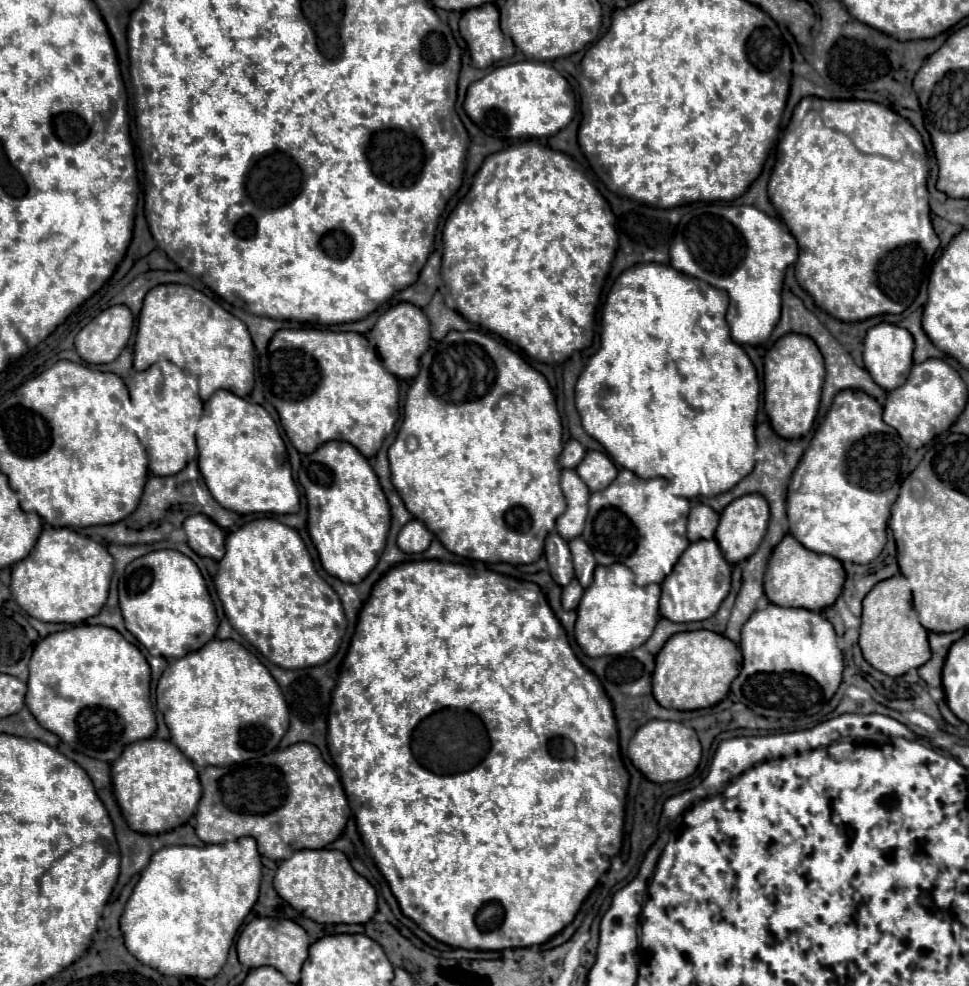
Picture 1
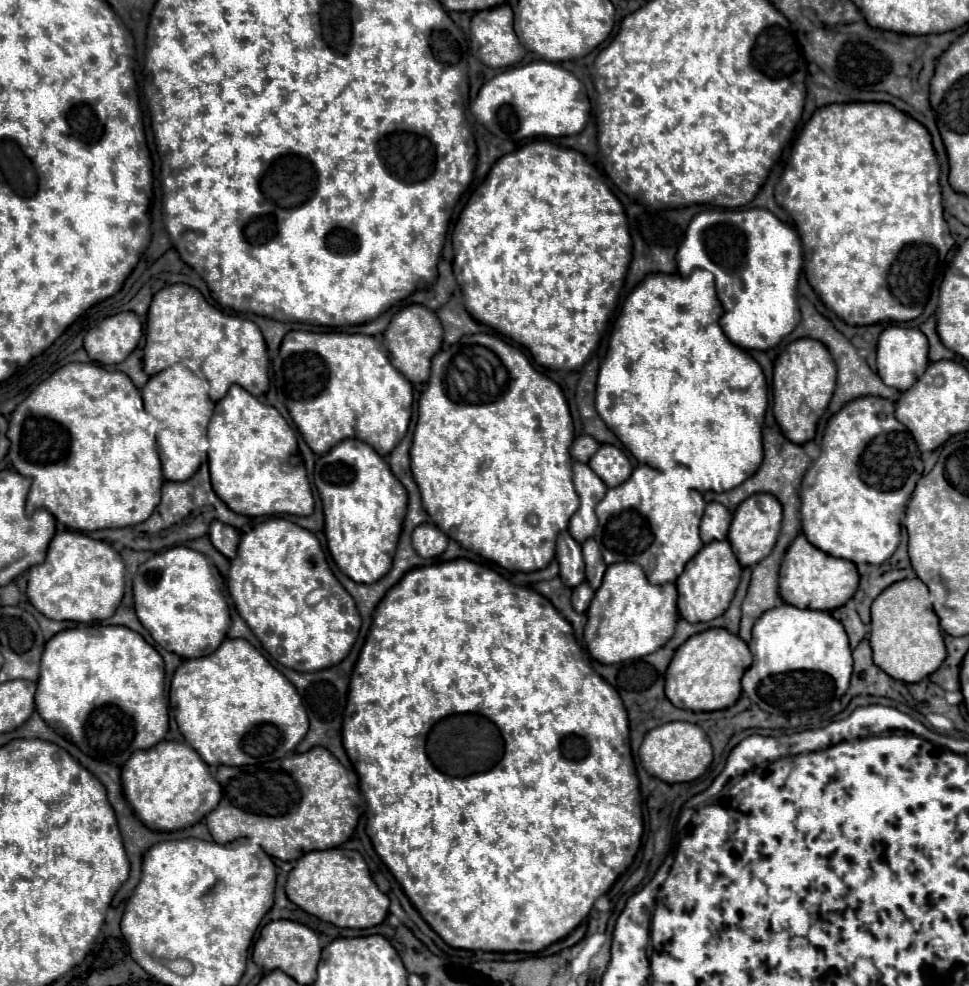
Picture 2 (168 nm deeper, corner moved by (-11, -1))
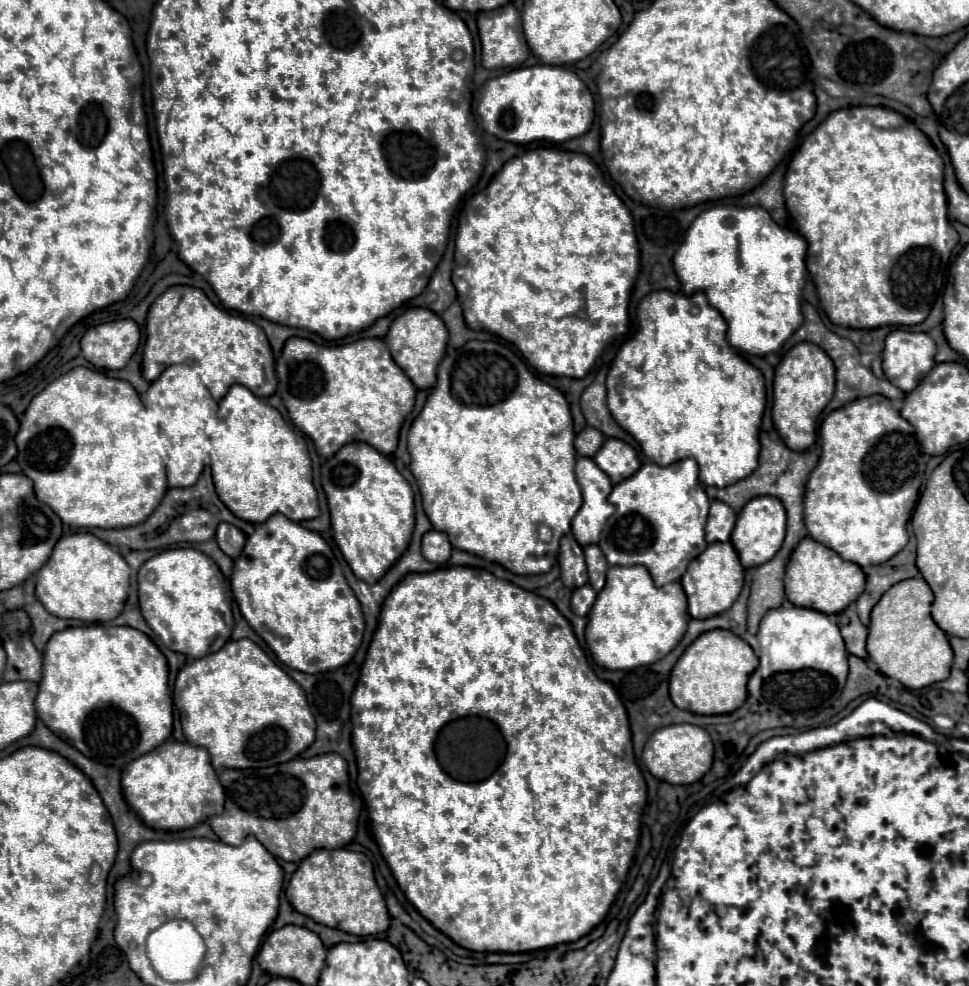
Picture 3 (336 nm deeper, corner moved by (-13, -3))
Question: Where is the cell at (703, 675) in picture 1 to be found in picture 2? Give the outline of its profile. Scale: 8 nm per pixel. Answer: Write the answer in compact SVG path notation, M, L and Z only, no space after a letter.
M710 628L688 638L674 654L666 672L666 696L676 708L712 712L730 708L740 698L740 678L752 666L746 642L726 628Z

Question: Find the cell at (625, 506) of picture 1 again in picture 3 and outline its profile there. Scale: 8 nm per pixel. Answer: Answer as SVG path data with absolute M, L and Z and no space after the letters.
M692 458L666 468L646 462L630 480L622 480L612 488L610 504L616 512L606 522L598 542L610 566L642 564L652 574L654 584L664 586L678 582L688 560L706 548L704 524L710 502L698 482L698 466Z

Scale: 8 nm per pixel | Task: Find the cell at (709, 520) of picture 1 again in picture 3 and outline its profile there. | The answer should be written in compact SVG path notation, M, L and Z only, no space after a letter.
M714 500L710 506L710 514L708 514L708 522L706 522L706 542L730 542L730 532L736 524L736 514L734 510L720 502Z

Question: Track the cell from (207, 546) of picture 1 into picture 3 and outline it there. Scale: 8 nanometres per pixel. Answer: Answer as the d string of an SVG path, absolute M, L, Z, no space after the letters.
M222 522L216 530L216 542L220 546L220 550L224 554L228 554L230 558L238 558L242 548L244 548L244 542L246 542L246 536L240 528L236 528L234 524L228 524L228 522Z

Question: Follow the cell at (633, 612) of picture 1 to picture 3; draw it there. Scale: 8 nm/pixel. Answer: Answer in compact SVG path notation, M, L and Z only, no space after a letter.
M610 566L606 586L588 614L586 646L594 662L608 670L628 670L664 658L684 636L688 626L686 594L680 582L654 586L642 566Z

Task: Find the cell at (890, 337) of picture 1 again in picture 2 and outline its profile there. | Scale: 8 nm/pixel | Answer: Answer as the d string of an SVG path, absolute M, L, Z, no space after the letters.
M890 326L880 334L878 340L878 374L886 386L892 386L900 392L908 390L928 366L928 340L916 328Z

